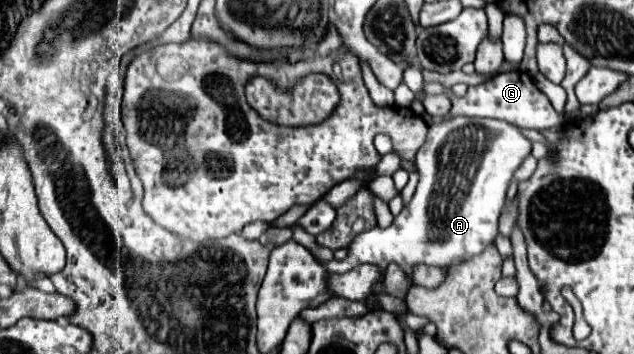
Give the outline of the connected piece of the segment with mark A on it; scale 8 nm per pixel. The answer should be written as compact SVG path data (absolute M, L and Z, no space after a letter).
M451 117L441 119L429 127L427 141L417 153L417 167L419 167L419 185L411 199L411 203L395 217L393 225L387 229L375 227L369 231L359 233L349 247L349 255L343 261L329 261L323 263L333 273L345 273L359 263L375 263L381 271L387 269L391 261L399 263L405 273L411 277L411 271L417 263L437 265L437 267L451 267L467 257L481 253L491 241L495 241L499 229L497 219L505 205L505 193L509 181L513 179L515 169L523 163L523 159L531 153L531 141L521 133L521 129L513 123L499 121L499 119L479 119L479 117Z

